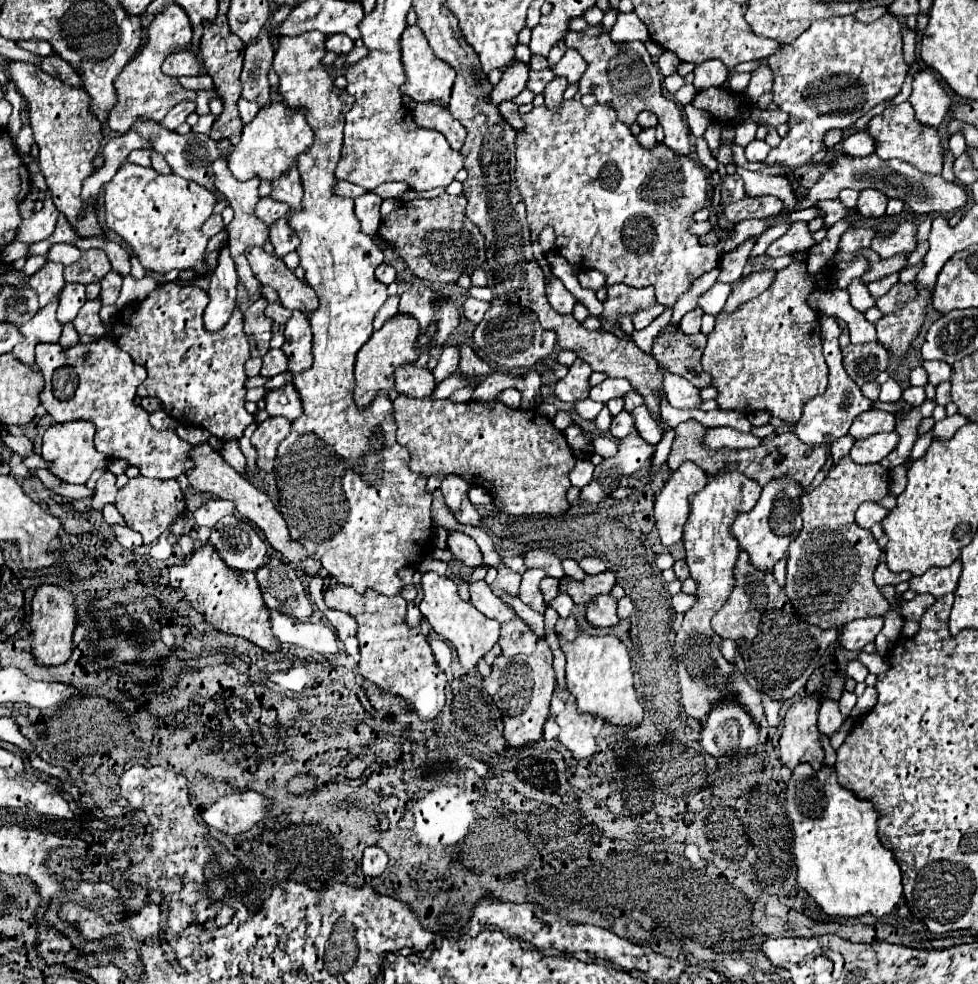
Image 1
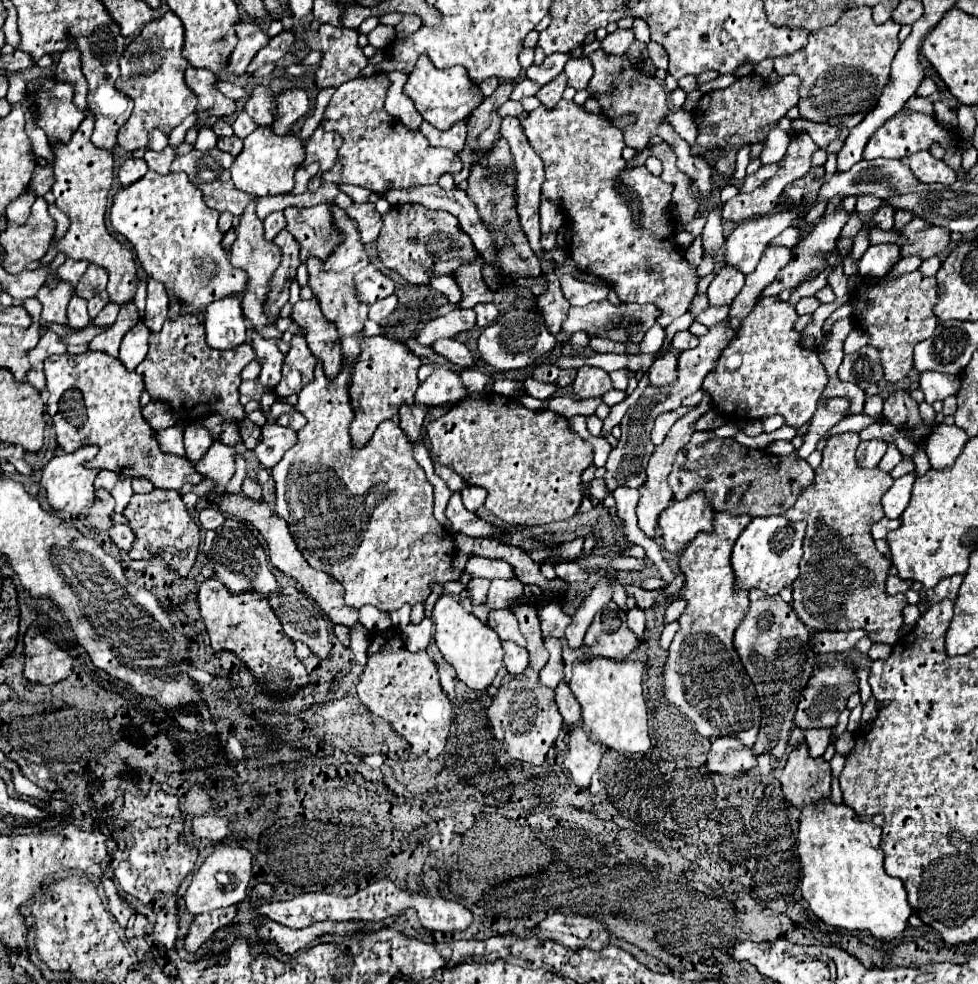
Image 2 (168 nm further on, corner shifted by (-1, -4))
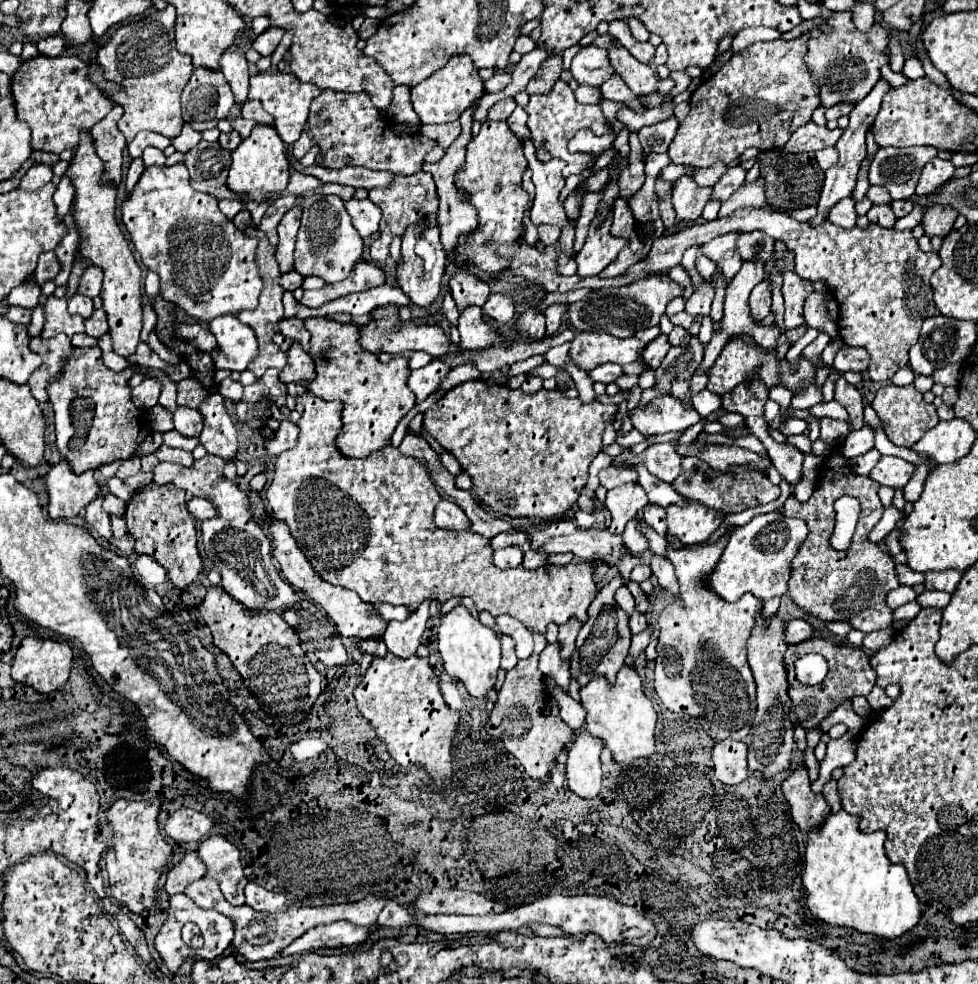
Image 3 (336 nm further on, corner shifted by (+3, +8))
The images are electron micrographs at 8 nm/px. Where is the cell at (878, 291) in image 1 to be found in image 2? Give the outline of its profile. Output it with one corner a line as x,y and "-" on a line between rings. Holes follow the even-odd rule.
906,257
906,259
900,259
896,265
894,265
894,269
892,269
892,273
888,275
890,279
898,279
900,275
904,275
904,273
910,273
910,271
916,271
920,267
920,257

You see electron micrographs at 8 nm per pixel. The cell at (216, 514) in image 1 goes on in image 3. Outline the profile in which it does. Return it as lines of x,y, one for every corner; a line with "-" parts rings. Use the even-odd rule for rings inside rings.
192,497
188,501
188,511
198,521
206,521
206,519
212,519
216,515
216,509
212,507
212,503
206,501
206,499
202,499
202,497

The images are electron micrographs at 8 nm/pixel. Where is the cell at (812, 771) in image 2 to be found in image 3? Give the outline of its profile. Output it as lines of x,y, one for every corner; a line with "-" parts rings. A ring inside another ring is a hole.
806,767
790,773
790,777
782,783
782,793
790,805
790,815
794,823
804,833
818,829
822,825
822,819
826,819
826,813
830,813
830,807
824,801
822,793
814,793
810,789

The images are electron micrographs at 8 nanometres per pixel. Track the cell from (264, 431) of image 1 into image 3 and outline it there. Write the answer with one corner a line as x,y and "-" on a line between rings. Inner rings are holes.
284,419
280,423
280,429
276,431
274,439
268,439
266,441
266,451
272,455
272,457
278,457
282,451
294,447
298,443
298,425

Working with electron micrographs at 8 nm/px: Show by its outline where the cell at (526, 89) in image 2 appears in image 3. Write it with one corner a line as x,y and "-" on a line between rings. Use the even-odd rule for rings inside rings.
498,71
498,73
494,73
492,79
484,81
484,89
486,89
488,93
496,93
496,91
502,91
508,83
510,83
510,73
506,73
506,71
500,73
500,71

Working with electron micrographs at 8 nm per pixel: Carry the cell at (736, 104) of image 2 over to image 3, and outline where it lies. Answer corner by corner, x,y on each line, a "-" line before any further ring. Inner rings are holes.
802,35
792,41
776,39
768,43
754,43
742,53
734,53
732,59
712,77
708,77
690,97
690,113
680,123
680,129
668,149
672,163
684,163
692,167
710,167
714,161
732,163
748,147
760,151
780,149
786,145
796,127
812,121
814,109
822,103
818,99
818,85
814,83
810,69
804,61
808,35

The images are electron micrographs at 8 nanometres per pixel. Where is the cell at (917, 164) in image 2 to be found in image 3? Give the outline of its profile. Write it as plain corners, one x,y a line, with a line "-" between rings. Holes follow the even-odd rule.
934,157
930,163
926,163
926,167
922,171
922,177
916,187
916,195
920,195
920,197
930,195
934,189
944,185
952,175
954,175
952,161
944,161
944,159

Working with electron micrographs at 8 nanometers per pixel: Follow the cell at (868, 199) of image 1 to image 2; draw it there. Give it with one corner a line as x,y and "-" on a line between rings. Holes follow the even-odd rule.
884,203
884,207
878,207
878,211
874,211
870,219
874,227
880,227
882,231
892,231
894,229
894,207

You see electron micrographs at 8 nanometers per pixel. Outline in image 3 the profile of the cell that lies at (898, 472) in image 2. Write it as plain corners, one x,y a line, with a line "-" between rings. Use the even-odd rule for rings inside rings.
882,457
876,467
870,471
870,479
874,479
876,483
880,485
888,485
888,487
894,487
894,489
902,489
910,477
914,475
914,465
900,459
900,457

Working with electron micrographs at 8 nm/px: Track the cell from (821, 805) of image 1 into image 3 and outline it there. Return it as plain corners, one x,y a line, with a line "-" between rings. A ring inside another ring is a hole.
840,809
838,813
828,815
824,825
818,831
808,833
806,869
802,877
802,883
806,889
806,905
812,915
816,915
820,921
828,925
850,927
860,933
870,933
884,939
896,939
918,925
922,917
920,901
914,895
906,869
902,865
890,863
890,859
884,853
886,833
874,831
866,835
858,829
858,821
860,821
858,817
848,815
844,809

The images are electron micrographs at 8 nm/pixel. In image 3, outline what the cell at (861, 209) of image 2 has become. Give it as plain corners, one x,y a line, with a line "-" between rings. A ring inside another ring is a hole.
870,185
870,189
868,189
868,199
872,201
872,203
876,203
876,205
890,205
892,203
892,199
890,199
890,193
886,191
886,187
876,187
876,185

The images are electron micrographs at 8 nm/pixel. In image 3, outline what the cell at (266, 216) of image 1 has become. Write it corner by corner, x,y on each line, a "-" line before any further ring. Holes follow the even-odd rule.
282,195
276,201
272,201
270,207
268,207
268,211
266,211
266,215
264,215
264,219
262,219
262,223
260,223
260,229
266,233
266,237
270,239
270,243
274,247
278,245
276,227
280,223
280,219
284,217
284,213
290,211
290,207
296,205
296,199
298,199
298,195

